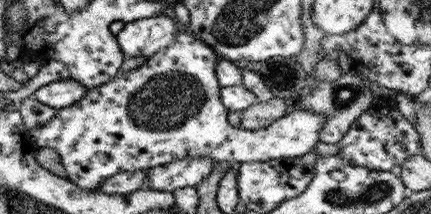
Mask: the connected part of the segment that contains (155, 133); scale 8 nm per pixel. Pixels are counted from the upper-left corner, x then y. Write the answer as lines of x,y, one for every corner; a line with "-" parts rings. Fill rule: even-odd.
188,31
185,33
175,33
175,37
168,47
165,47
163,50
157,51
157,53
151,55
151,57
147,58
146,61
136,69
129,71
123,71
121,69
117,70
117,74
110,81
102,83
94,89
88,89
87,93
85,93
77,103
72,103
67,107
62,107
62,109
57,110
55,115
53,115
53,117
44,124
44,127
37,127
32,131
29,130
28,135
32,141
32,146
37,148
51,147
51,149
59,155
59,159
61,159
68,181
73,183
76,187
88,191
97,190
102,185
102,182
105,182
106,179
116,173
124,172
125,170
131,172
139,169
147,170
155,166
169,163
173,160
187,158
187,156
195,158
195,156
199,155
203,156
203,158
211,158
213,163
219,161
235,161
237,164
240,164
245,162
266,162
277,158
299,157
311,151
311,147
319,141
316,139
316,134
318,133
322,123
324,123
324,116
322,114
296,111
296,109
293,108
280,119
277,119
273,124
259,130
254,130
251,134
242,128
231,128
226,121
228,109
223,107
223,104
219,99
220,88
218,87
214,73
214,68
218,61
219,58
207,46
207,43
204,43
204,41
195,39
195,37
191,36

